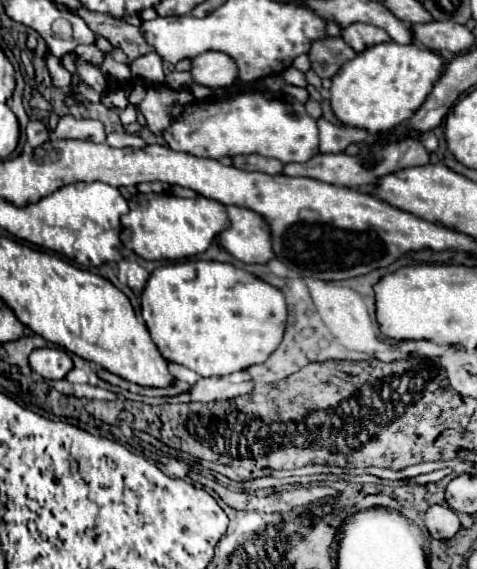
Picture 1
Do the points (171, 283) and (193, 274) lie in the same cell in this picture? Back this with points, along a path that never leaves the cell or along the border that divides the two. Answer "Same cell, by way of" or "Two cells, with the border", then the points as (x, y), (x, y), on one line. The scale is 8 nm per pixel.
Same cell, by way of (181, 273)

